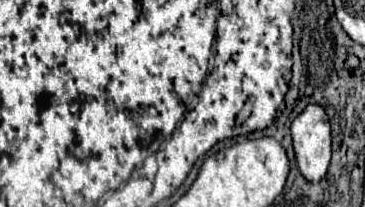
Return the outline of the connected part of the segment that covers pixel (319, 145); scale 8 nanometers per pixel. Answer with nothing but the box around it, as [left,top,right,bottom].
[292,105,330,183]

